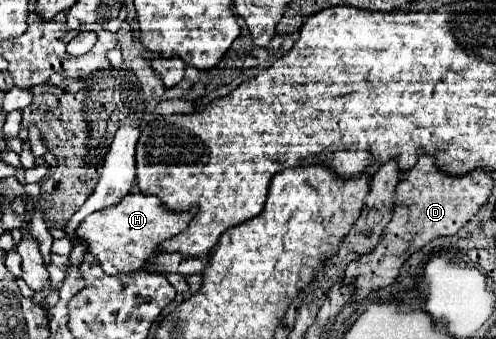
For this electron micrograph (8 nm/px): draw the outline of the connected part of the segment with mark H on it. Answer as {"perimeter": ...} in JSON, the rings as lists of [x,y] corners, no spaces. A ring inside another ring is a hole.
{"perimeter":[[[128,194],[118,206],[90,214],[80,224],[78,236],[86,240],[88,252],[98,258],[98,264],[106,274],[142,272],[148,260],[158,254],[158,246],[164,240],[180,234],[196,212],[196,208],[190,208],[190,212],[174,212],[164,208],[164,204],[156,196]]]}

